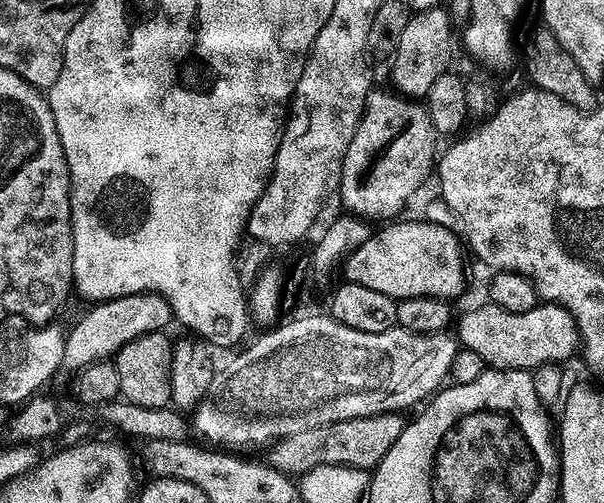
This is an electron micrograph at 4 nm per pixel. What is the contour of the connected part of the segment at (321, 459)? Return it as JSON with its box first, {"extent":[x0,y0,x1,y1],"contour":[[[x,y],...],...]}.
{"extent":[268,413,404,476],"contour":[[[401,413],[373,414],[367,418],[353,418],[347,422],[333,422],[316,428],[301,430],[277,439],[270,447],[268,465],[287,476],[301,476],[322,465],[358,467],[367,471],[396,444],[404,425]]]}

